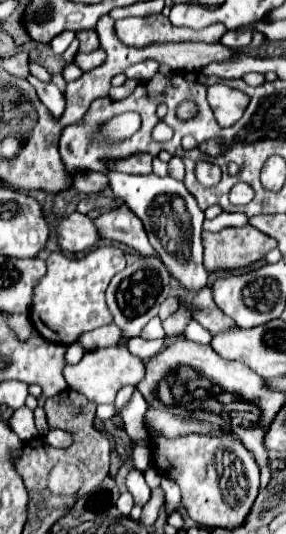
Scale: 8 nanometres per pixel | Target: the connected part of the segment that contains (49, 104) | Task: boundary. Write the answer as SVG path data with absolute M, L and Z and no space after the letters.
M29 75L27 79L29 79L29 83L35 87L35 91L39 93L41 103L49 109L51 117L53 117L55 121L59 121L61 115L63 115L63 111L65 111L65 97L63 97L63 93L57 89L57 85L53 85L53 83L41 83L41 81L35 79L33 75Z

